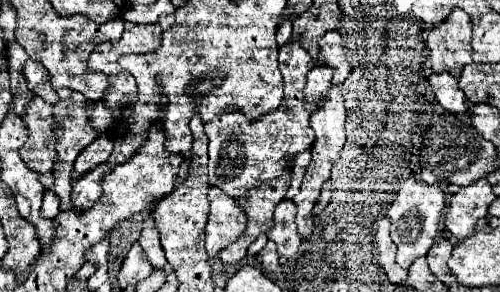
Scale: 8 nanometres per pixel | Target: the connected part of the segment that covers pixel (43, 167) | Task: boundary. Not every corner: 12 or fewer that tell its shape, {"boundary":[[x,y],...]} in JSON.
{"boundary":[[35,97],[23,115],[21,157],[51,173],[57,157],[53,105]]}

